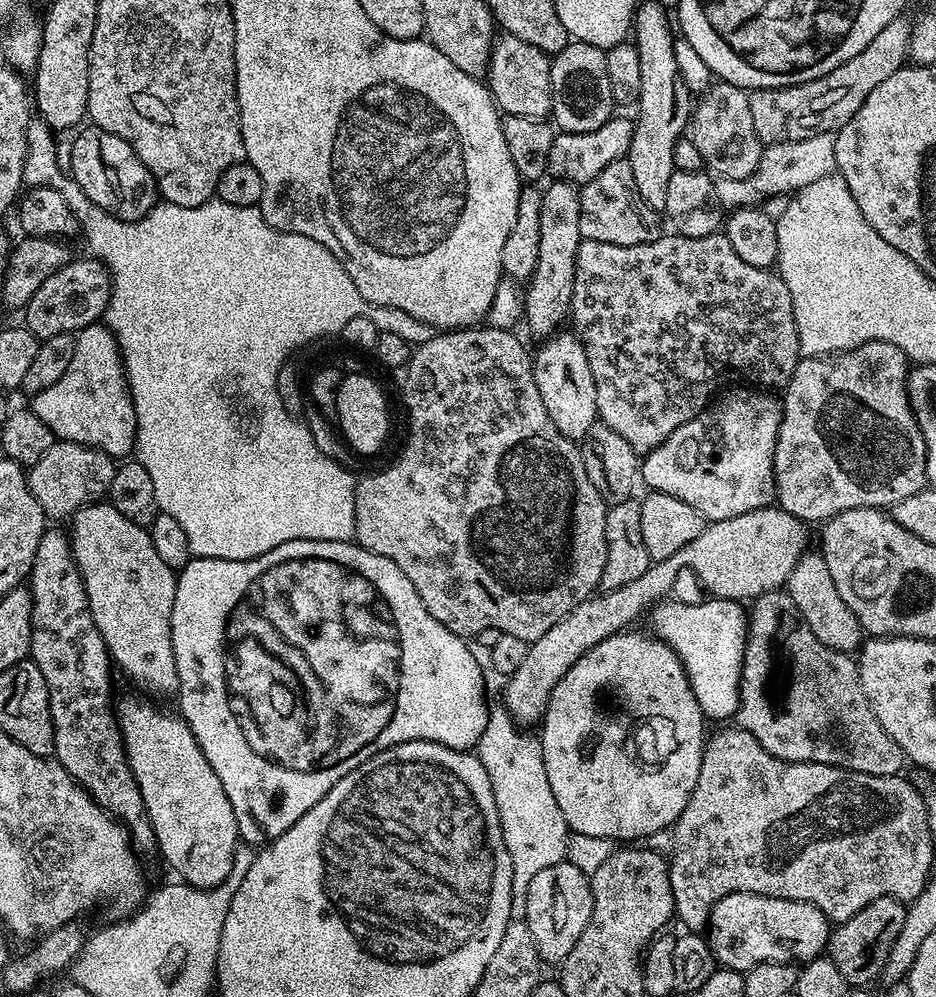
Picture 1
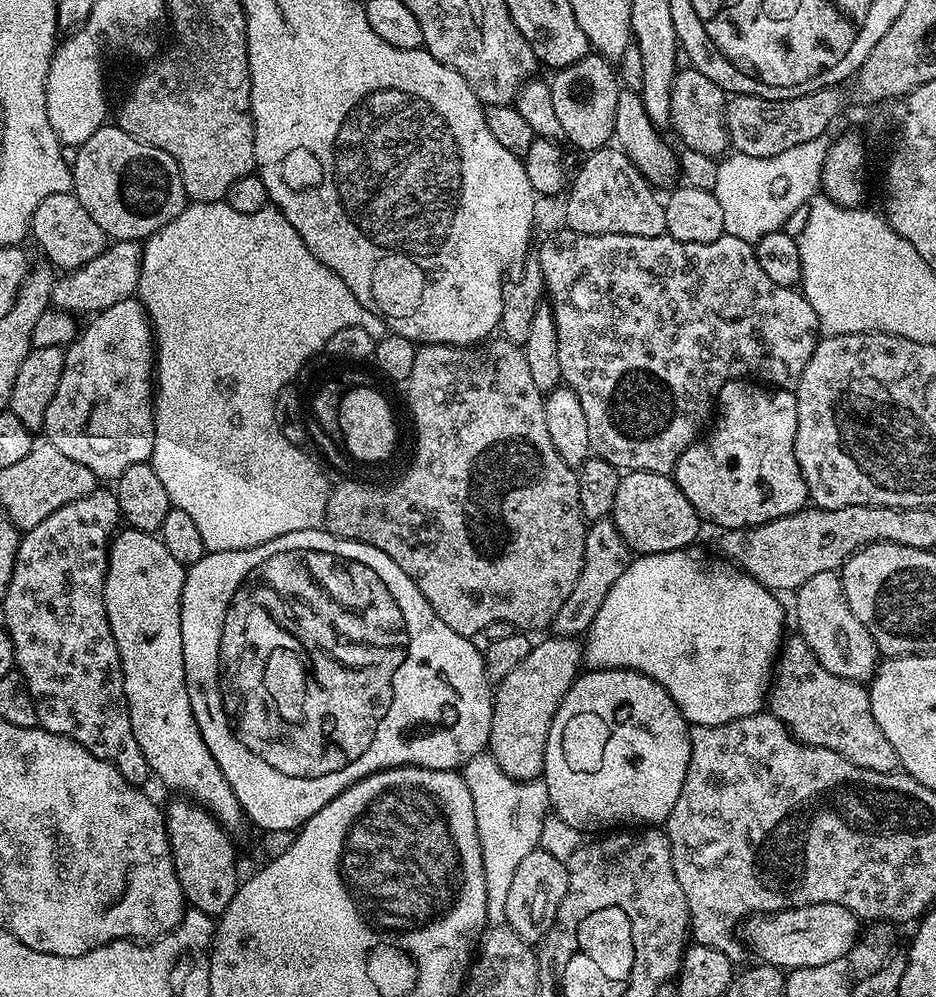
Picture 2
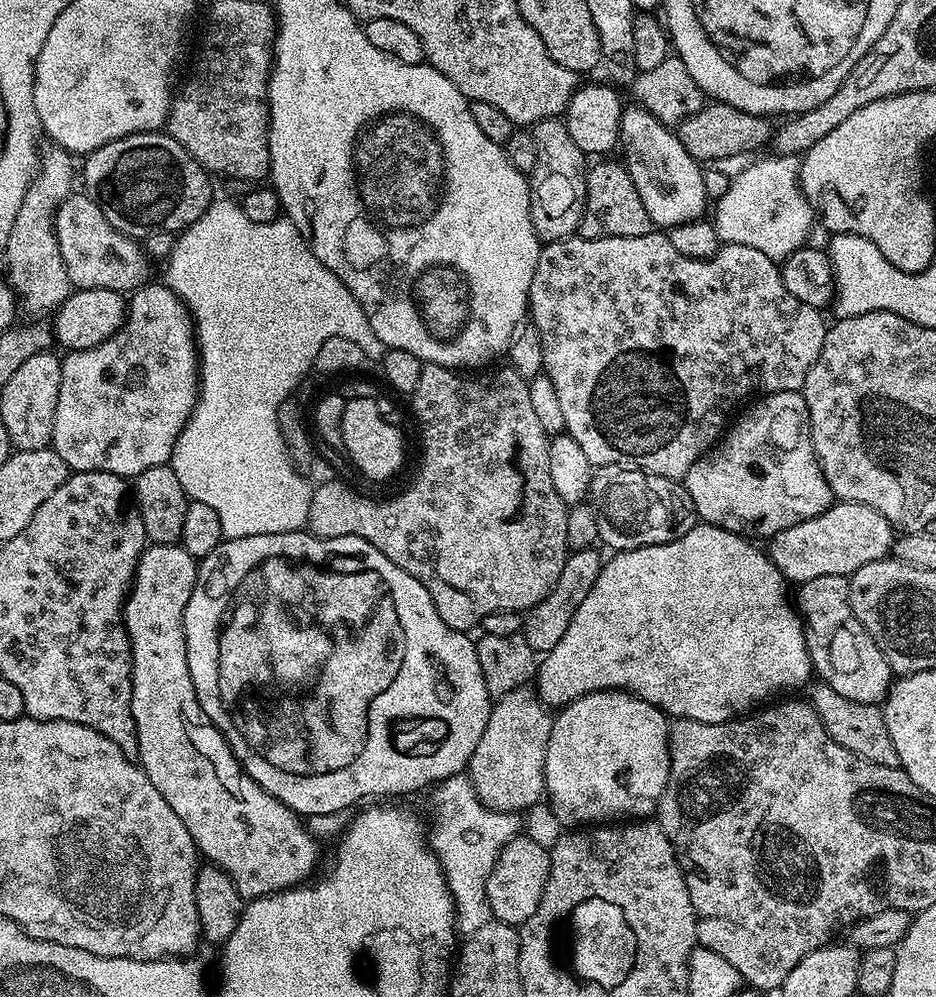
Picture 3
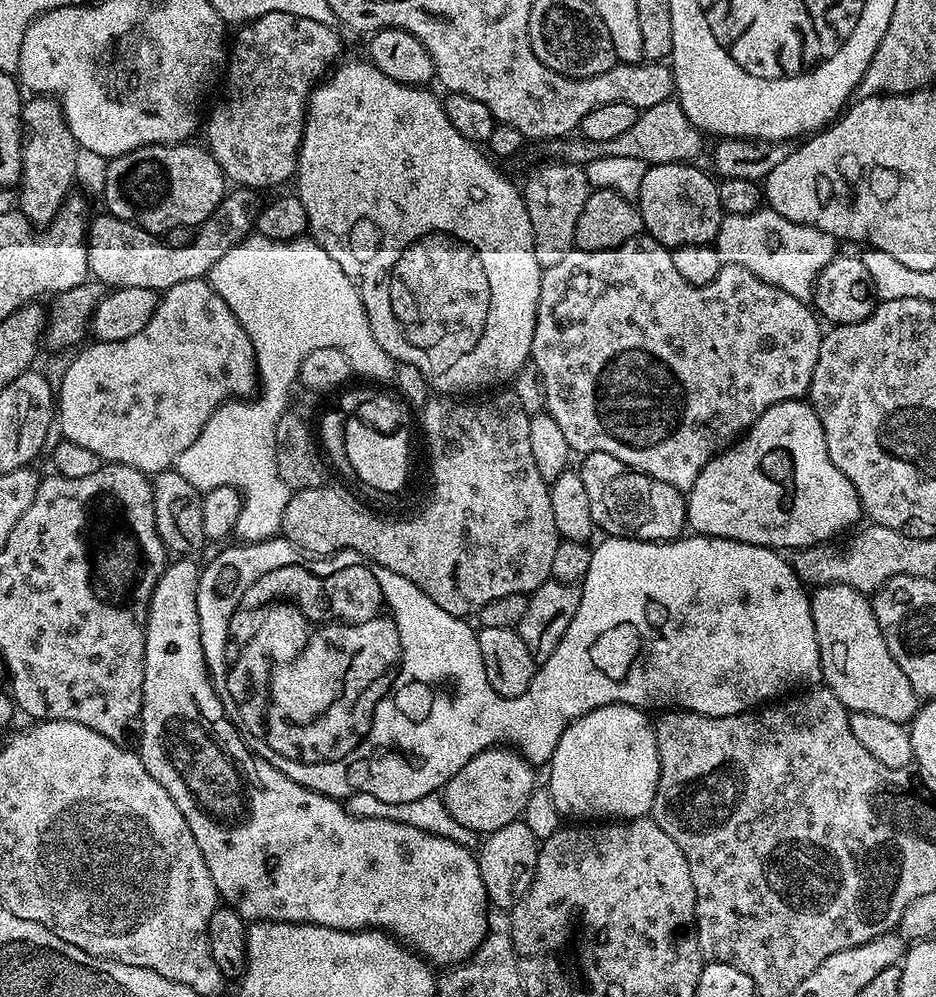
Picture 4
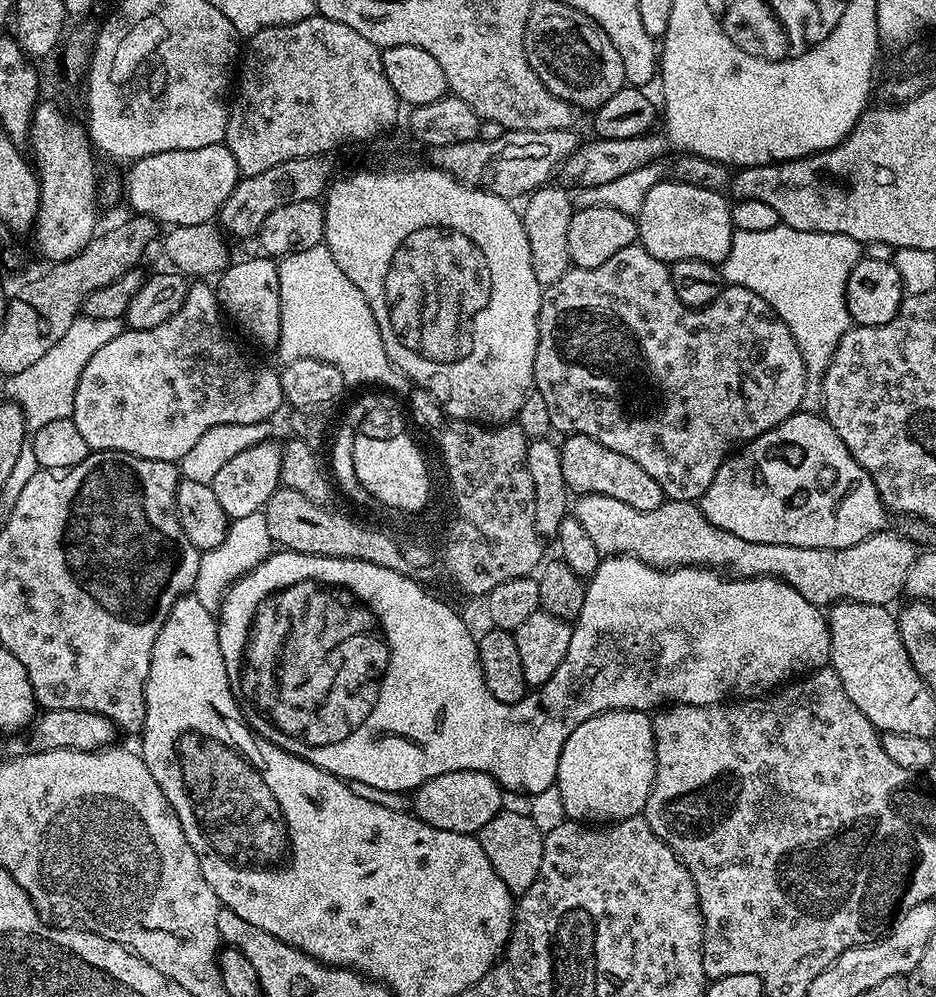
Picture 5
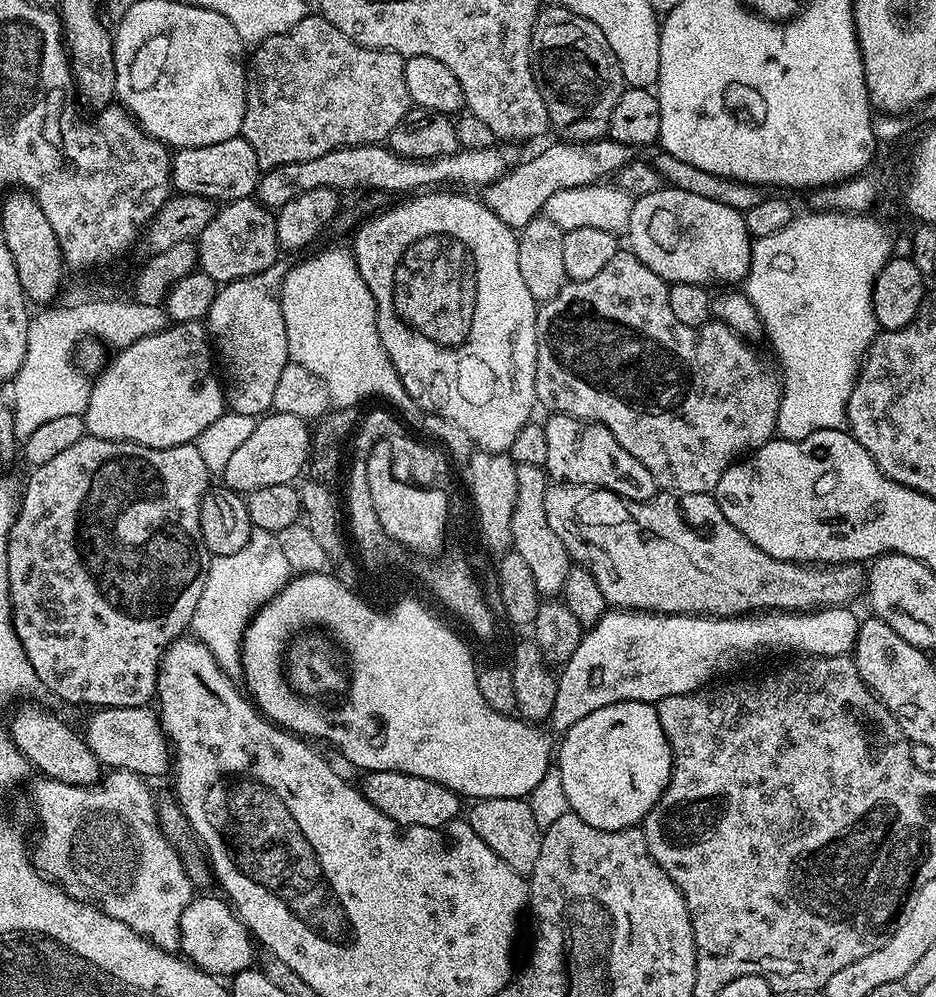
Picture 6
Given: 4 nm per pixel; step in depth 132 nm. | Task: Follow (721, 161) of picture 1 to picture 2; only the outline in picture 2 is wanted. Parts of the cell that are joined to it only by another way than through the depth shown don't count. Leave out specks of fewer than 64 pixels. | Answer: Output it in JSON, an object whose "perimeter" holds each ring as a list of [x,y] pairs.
{"perimeter":[[[684,66],[679,69],[672,83],[672,119],[670,128],[680,135],[681,145],[690,150],[698,150],[698,154],[706,154],[713,158],[720,158],[729,151],[728,125],[726,123],[726,93],[719,88],[706,74],[702,74],[697,68]]]}

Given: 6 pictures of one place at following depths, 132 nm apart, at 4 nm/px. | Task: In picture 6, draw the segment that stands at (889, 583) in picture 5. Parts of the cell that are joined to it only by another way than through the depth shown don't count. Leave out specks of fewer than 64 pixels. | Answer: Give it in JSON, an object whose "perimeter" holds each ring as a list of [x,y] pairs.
{"perimeter":[[[559,482],[549,483],[544,497],[550,530],[562,538],[562,546],[573,561],[594,574],[605,605],[616,610],[743,616],[761,610],[839,608],[851,605],[859,596],[861,599],[866,588],[866,572],[859,563],[796,564],[758,550],[726,519],[712,498],[660,490],[650,500],[625,500],[605,488]]]}

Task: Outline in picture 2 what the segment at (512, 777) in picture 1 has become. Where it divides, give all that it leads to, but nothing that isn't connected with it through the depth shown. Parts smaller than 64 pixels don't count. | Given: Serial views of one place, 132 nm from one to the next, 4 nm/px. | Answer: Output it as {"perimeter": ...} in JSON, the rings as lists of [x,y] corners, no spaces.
{"perimeter":[[[485,750],[474,758],[472,764],[472,780],[464,780],[470,787],[470,798],[474,798],[474,822],[478,826],[478,838],[484,855],[484,877],[486,878],[486,910],[488,911],[488,924],[495,926],[505,923],[506,894],[510,894],[510,878],[514,878],[514,870],[518,870],[518,862],[526,858],[534,849],[540,846],[542,838],[542,822],[550,815],[548,791],[543,779],[515,780],[506,775],[502,766],[492,757],[491,752]]]}

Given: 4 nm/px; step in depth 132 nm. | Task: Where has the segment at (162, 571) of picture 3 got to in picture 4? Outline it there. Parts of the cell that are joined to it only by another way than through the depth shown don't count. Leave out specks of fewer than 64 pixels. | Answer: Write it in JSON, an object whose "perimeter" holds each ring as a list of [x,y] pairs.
{"perimeter":[[[176,558],[165,567],[158,578],[148,603],[148,625],[144,628],[144,681],[142,682],[142,714],[140,715],[140,742],[138,755],[146,766],[150,778],[158,782],[174,798],[174,806],[182,810],[182,818],[186,818],[186,826],[190,826],[190,834],[194,834],[194,842],[198,842],[198,850],[202,850],[202,858],[206,858],[206,870],[210,870],[210,878],[214,882],[219,899],[225,905],[235,908],[245,921],[281,920],[291,924],[317,924],[334,930],[358,932],[361,930],[379,930],[399,938],[405,945],[423,956],[429,965],[444,964],[455,966],[467,960],[476,952],[476,947],[482,943],[490,931],[488,925],[488,908],[490,901],[486,894],[486,886],[482,882],[480,861],[474,855],[471,847],[423,832],[416,826],[410,826],[398,821],[379,820],[378,818],[356,817],[347,811],[339,799],[324,796],[320,792],[310,790],[305,784],[286,778],[270,762],[256,756],[244,744],[235,724],[224,715],[224,707],[220,696],[214,690],[212,680],[208,676],[208,663],[200,641],[198,626],[198,598],[196,587],[200,585],[201,569],[196,568],[192,558]]]}

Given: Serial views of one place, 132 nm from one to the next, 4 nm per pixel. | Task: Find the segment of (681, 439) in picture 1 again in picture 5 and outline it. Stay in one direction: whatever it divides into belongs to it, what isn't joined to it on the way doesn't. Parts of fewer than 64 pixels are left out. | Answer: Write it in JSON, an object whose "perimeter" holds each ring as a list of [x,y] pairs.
{"perimeter":[[[812,410],[795,412],[794,415],[783,420],[778,426],[771,428],[766,434],[748,441],[739,450],[733,451],[728,459],[722,462],[718,474],[714,474],[714,482],[710,482],[706,494],[700,497],[698,503],[705,518],[714,526],[718,526],[730,534],[738,534],[738,538],[742,538],[746,542],[770,542],[782,546],[806,546],[807,548],[854,546],[858,542],[870,538],[876,532],[887,529],[889,527],[888,519],[890,519],[890,513],[883,502],[880,501],[880,495],[870,478],[870,474],[853,458],[850,450],[846,450],[846,442],[842,442],[842,438],[838,438],[838,430],[834,430],[834,426],[830,426],[830,422],[825,420],[823,415]]]}

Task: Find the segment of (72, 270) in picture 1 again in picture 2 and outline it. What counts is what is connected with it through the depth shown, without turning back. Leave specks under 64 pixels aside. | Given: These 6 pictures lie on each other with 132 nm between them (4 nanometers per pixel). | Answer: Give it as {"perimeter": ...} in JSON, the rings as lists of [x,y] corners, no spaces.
{"perimeter":[[[112,240],[104,252],[81,268],[65,272],[52,287],[51,307],[73,314],[95,314],[115,306],[123,300],[131,300],[140,286],[140,271],[144,250],[139,240]]]}

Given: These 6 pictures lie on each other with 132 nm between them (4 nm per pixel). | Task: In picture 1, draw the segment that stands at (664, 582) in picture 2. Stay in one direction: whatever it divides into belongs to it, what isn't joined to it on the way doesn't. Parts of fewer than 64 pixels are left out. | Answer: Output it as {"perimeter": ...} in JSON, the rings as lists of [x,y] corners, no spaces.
{"perimeter":[[[665,598],[655,605],[651,609],[650,617],[652,616],[652,628],[651,631],[668,644],[673,650],[676,657],[684,663],[684,669],[688,675],[688,681],[690,686],[694,690],[694,698],[698,698],[698,706],[704,712],[705,717],[709,721],[712,720],[724,720],[720,722],[728,722],[736,715],[736,707],[740,704],[740,671],[742,670],[742,662],[744,661],[744,647],[748,641],[748,618],[746,615],[746,608],[741,601],[738,600],[718,600],[715,598],[704,598],[701,604],[683,604],[680,600],[672,600],[673,598]]]}

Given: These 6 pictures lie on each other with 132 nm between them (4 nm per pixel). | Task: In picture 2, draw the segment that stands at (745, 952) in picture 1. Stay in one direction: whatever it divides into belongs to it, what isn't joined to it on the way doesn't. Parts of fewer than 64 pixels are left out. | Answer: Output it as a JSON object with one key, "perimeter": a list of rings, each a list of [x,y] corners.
{"perimeter":[[[803,904],[801,908],[747,917],[742,940],[752,947],[759,963],[791,970],[845,959],[861,931],[861,917],[855,916],[846,904]]]}

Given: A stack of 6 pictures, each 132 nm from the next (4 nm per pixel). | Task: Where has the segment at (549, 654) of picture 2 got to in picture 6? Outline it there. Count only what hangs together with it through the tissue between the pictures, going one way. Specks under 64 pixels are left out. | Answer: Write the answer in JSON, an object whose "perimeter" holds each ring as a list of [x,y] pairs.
{"perimeter":[[[374,770],[364,772],[364,781],[358,784],[359,790],[386,818],[390,818],[402,828],[410,826],[430,826],[443,828],[450,821],[461,815],[461,797],[454,790],[442,786],[438,782],[430,782],[430,778],[418,778],[414,774],[402,774],[398,770]]]}

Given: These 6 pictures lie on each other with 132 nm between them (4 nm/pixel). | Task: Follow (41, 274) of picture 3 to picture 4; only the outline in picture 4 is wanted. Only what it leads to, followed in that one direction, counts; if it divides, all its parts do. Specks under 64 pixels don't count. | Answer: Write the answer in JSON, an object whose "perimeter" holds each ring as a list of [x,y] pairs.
{"perimeter":[[[32,94],[23,101],[20,122],[22,174],[18,185],[18,210],[28,219],[29,224],[43,226],[56,217],[60,207],[73,191],[72,179],[76,176],[76,159],[82,156],[82,152],[74,134],[70,134],[70,126],[66,122],[64,111],[60,109],[59,100],[47,94]]]}

